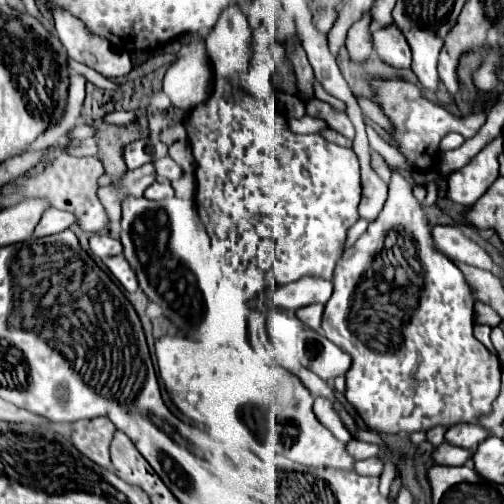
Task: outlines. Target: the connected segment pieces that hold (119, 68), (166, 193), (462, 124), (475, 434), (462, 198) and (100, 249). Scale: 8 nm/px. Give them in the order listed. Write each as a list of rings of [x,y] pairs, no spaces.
[[[55,10],[57,36],[67,48],[69,56],[107,78],[125,76],[133,66],[129,64],[128,52],[115,52],[111,44],[85,30],[83,22],[71,16],[67,10]]]
[[[155,182],[155,184],[151,184],[151,186],[145,190],[143,196],[145,196],[147,200],[163,200],[163,198],[173,196],[173,188],[171,188],[169,184],[159,184],[159,182]]]
[[[371,78],[369,86],[375,94],[375,102],[383,110],[383,114],[391,120],[393,146],[405,156],[405,160],[409,160],[409,164],[413,164],[413,168],[421,168],[423,172],[431,171],[436,165],[439,142],[443,140],[443,136],[447,136],[449,132],[461,132],[463,138],[473,138],[479,132],[479,128],[485,124],[485,112],[457,118],[449,114],[443,106],[427,100],[421,88],[407,80]]]
[[[457,424],[445,432],[445,440],[453,446],[475,450],[487,438],[487,430],[477,424]]]
[[[497,136],[493,142],[489,142],[481,150],[481,160],[471,160],[467,166],[453,172],[447,178],[447,182],[449,182],[449,188],[447,188],[449,200],[453,200],[457,204],[463,204],[463,206],[475,204],[475,200],[481,198],[481,194],[499,176],[497,156],[501,152],[503,152],[503,138]]]
[[[93,234],[89,238],[89,244],[91,244],[93,254],[97,254],[99,258],[115,256],[115,254],[121,254],[123,252],[121,242],[115,240],[115,238],[111,238],[111,236],[105,236],[105,234]]]

